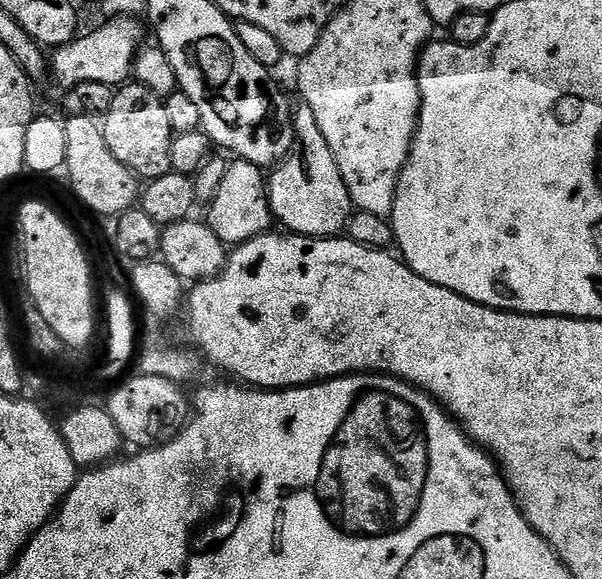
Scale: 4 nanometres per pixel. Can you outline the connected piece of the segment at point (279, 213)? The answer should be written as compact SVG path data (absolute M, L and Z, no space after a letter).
M300 104L294 110L296 145L291 154L267 175L268 203L272 217L285 231L304 234L307 238L334 238L345 233L354 207L352 197L338 172L338 160L314 120L314 112Z

